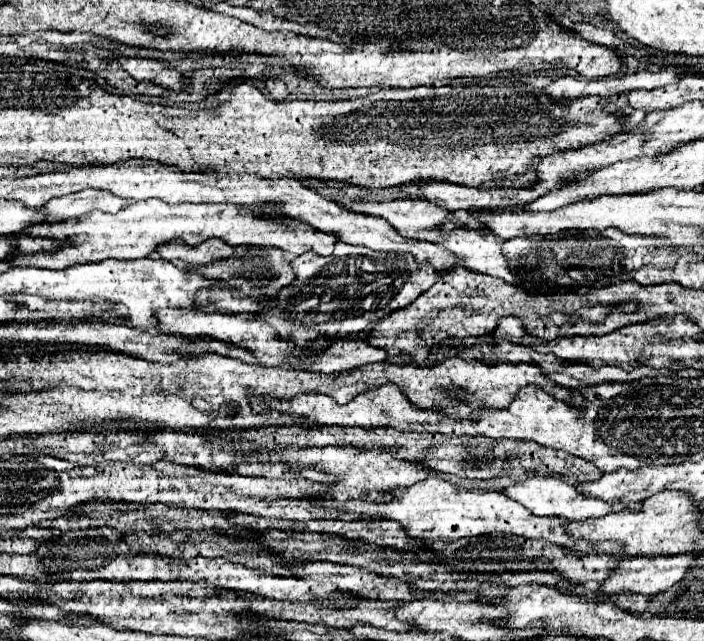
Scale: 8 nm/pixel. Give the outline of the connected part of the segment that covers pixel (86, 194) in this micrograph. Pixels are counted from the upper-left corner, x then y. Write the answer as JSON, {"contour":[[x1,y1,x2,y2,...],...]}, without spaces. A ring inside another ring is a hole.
{"contour":[[82,190,66,194,62,198,54,198,54,202,48,202,44,206,44,212,48,214,50,222,64,222,68,218,80,218,82,214,90,214,92,210,116,214,126,204,128,200,106,190]]}

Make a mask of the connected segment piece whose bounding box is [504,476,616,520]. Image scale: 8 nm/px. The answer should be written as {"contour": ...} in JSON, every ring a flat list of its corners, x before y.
{"contour":[[532,476,526,478,524,482,518,482,510,488,504,490,506,496,512,500,520,502,528,510,532,510,536,516,562,516,566,520,588,520,588,518,602,518,610,512,616,510,616,506,600,500,600,498,590,498,586,494,580,494,572,484,558,476]]}

